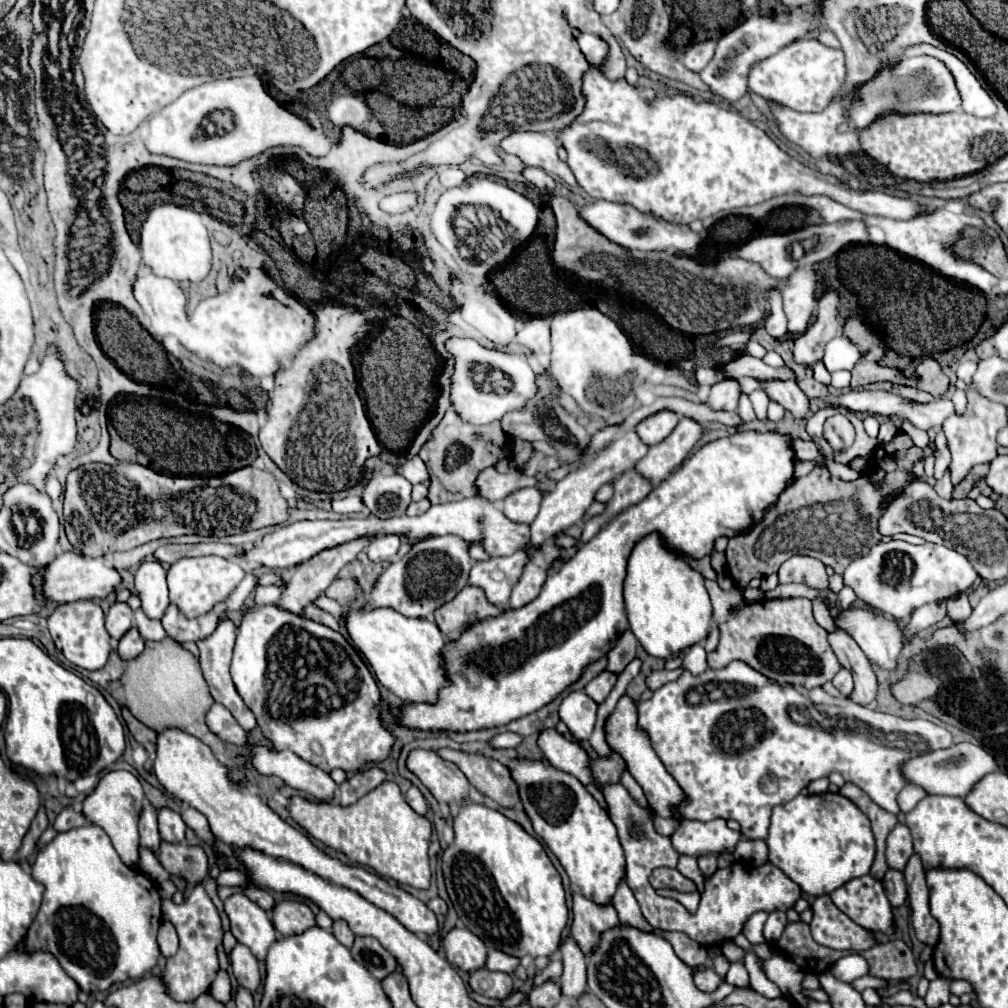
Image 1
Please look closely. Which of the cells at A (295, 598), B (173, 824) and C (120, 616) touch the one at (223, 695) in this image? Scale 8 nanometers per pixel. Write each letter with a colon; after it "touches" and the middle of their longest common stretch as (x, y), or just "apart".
A: apart
B: apart
C: apart

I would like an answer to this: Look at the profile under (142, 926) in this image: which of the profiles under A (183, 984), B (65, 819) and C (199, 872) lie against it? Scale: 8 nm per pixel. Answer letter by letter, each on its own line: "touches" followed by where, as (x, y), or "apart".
A: touches (161, 910)
B: touches (72, 829)
C: apart

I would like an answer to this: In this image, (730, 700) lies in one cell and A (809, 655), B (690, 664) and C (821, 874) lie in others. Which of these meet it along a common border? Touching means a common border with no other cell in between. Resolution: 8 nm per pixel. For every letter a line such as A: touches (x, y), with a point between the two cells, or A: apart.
A: touches (764, 675)
B: touches (694, 673)
C: touches (771, 812)

